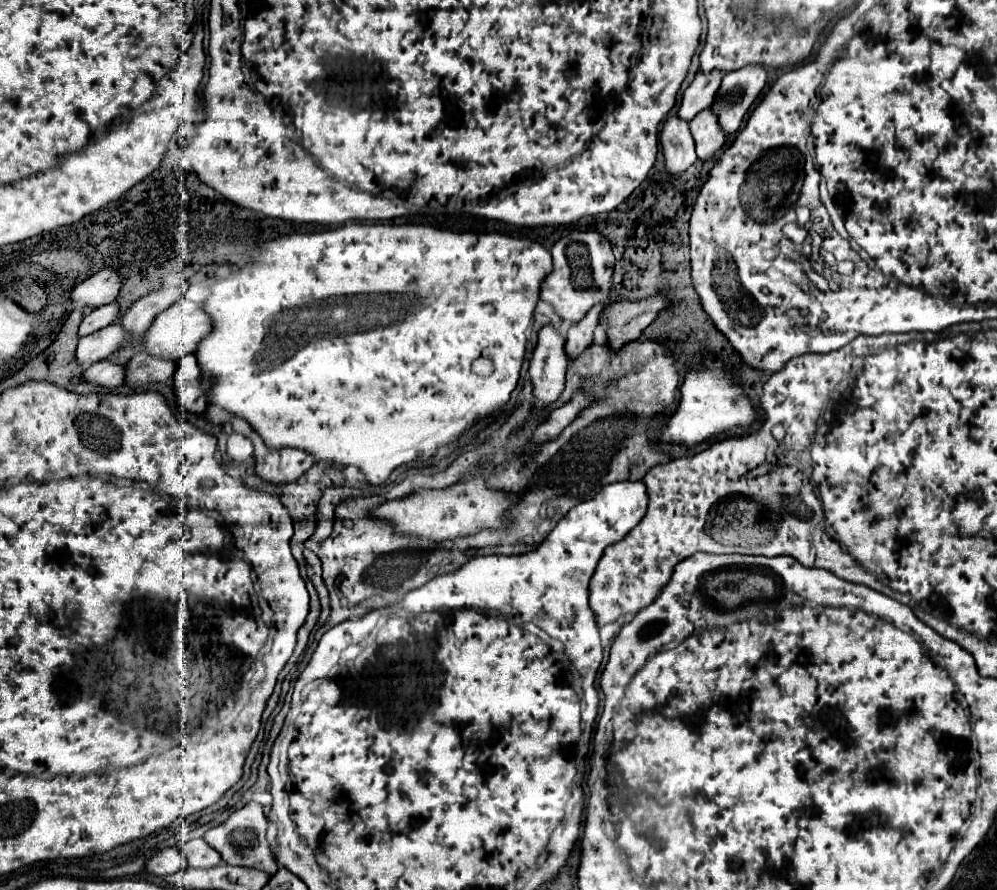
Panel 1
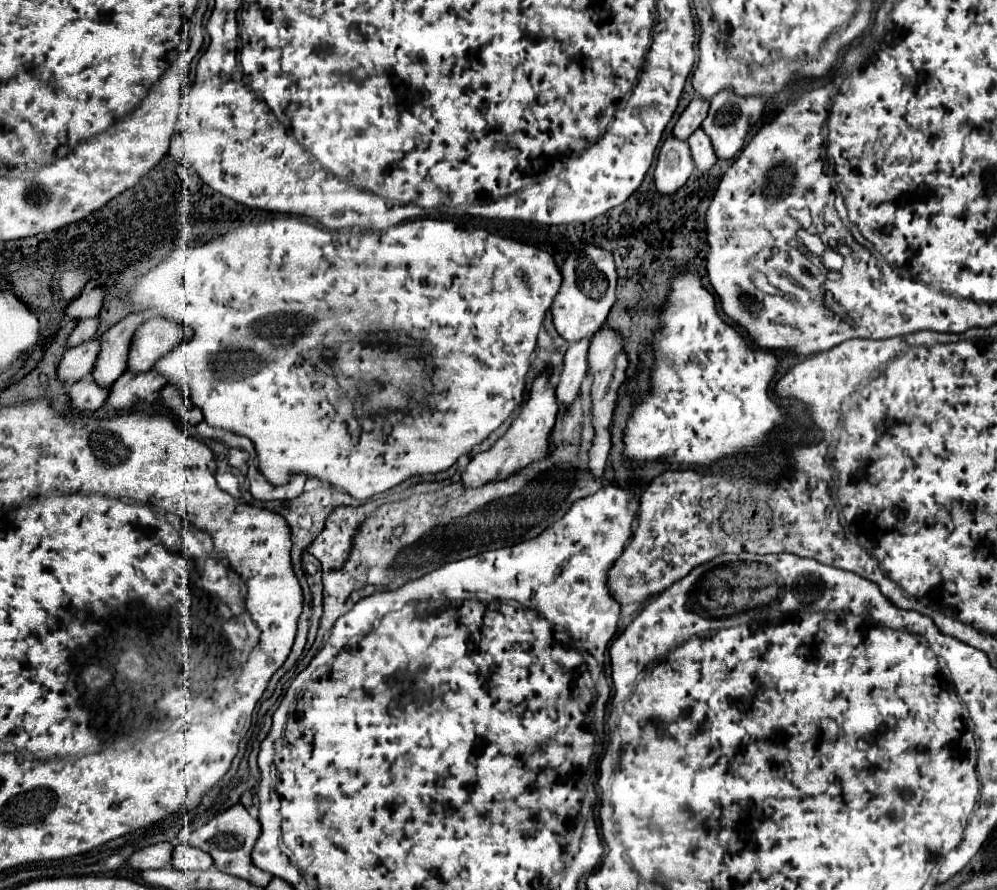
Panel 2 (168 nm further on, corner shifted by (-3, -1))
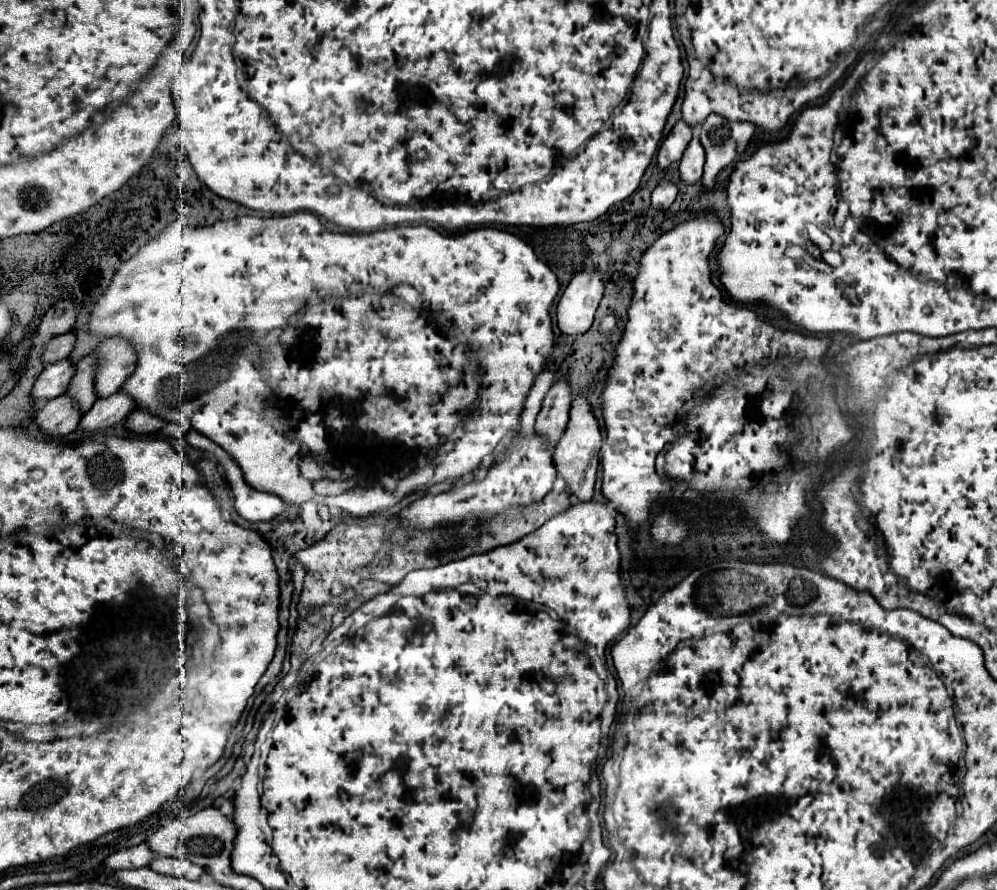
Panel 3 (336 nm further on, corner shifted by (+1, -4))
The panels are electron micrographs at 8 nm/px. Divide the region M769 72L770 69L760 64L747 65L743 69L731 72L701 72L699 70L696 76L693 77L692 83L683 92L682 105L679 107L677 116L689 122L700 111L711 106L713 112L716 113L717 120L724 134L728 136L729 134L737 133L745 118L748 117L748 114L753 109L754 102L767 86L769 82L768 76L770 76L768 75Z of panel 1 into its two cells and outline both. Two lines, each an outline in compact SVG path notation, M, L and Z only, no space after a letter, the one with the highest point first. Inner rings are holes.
M751 64L743 69L726 72L711 109L716 113L724 134L737 133L754 102L767 86L769 79L765 65Z
M699 70L693 77L692 83L683 92L682 105L679 107L677 116L689 122L700 111L712 106L721 81L725 76L726 72L701 72Z

